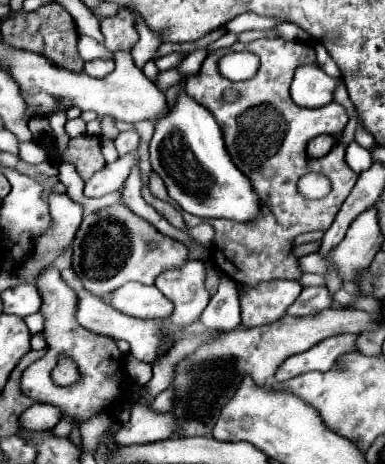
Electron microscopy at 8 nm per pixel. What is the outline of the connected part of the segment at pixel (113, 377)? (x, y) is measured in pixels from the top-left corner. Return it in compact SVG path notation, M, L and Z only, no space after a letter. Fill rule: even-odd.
M57 268L43 270L37 278L37 288L39 288L39 294L43 298L41 314L45 316L43 336L47 342L47 354L43 358L39 358L37 362L33 362L23 372L21 390L25 396L33 398L35 402L47 402L47 404L61 408L61 416L71 416L73 418L73 430L69 434L69 440L75 446L81 446L79 426L85 420L89 420L101 412L109 412L109 408L113 410L125 398L129 400L129 388L123 382L125 380L123 378L123 362L121 362L123 354L119 352L113 338L85 330L77 322L77 316L75 316L77 314L77 302L79 302L77 294L61 280ZM59 356L69 356L79 368L81 378L71 386L57 386L51 378L51 372L57 366Z

